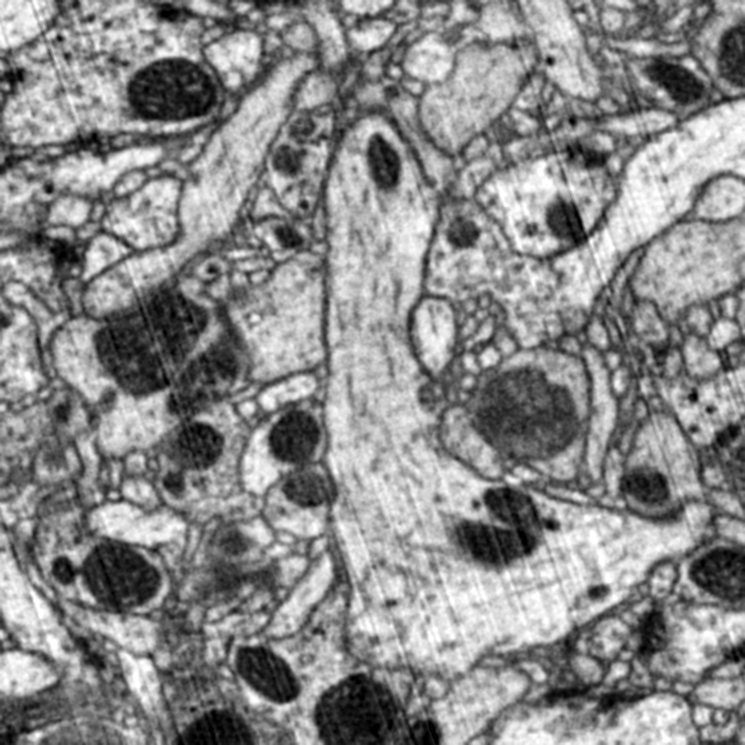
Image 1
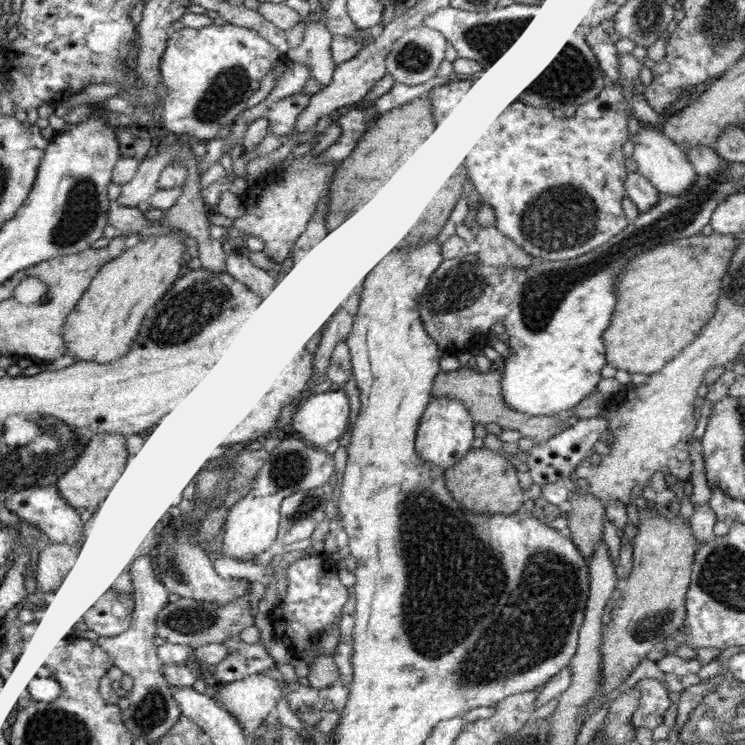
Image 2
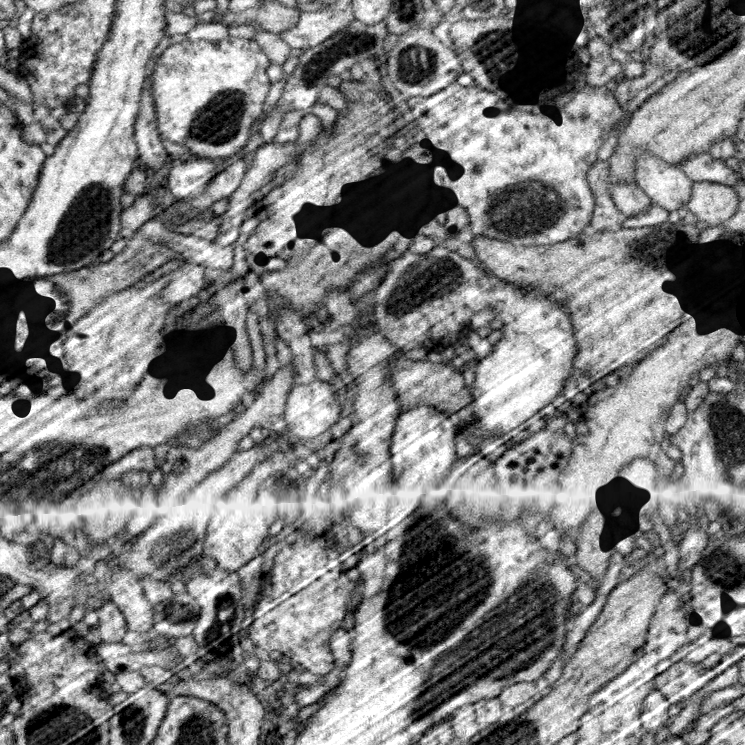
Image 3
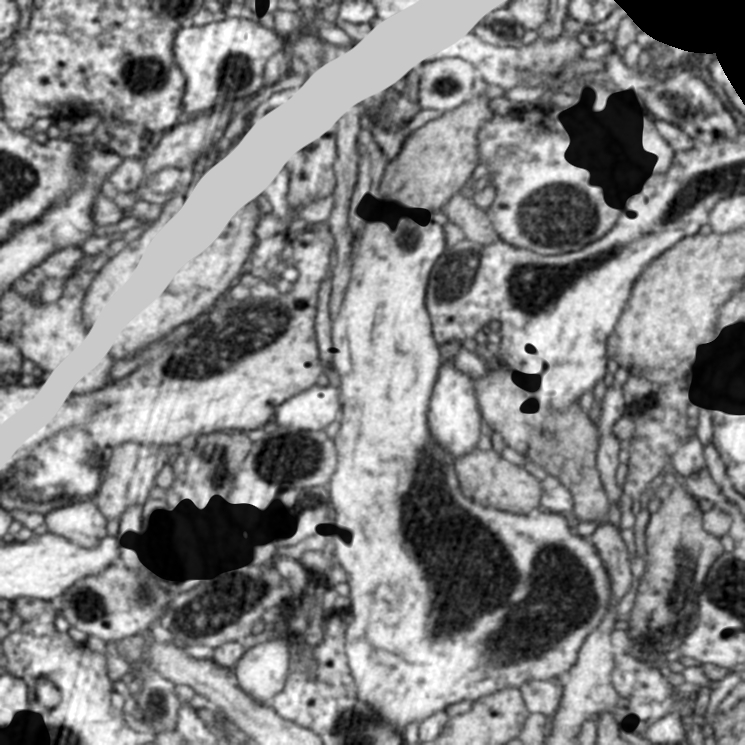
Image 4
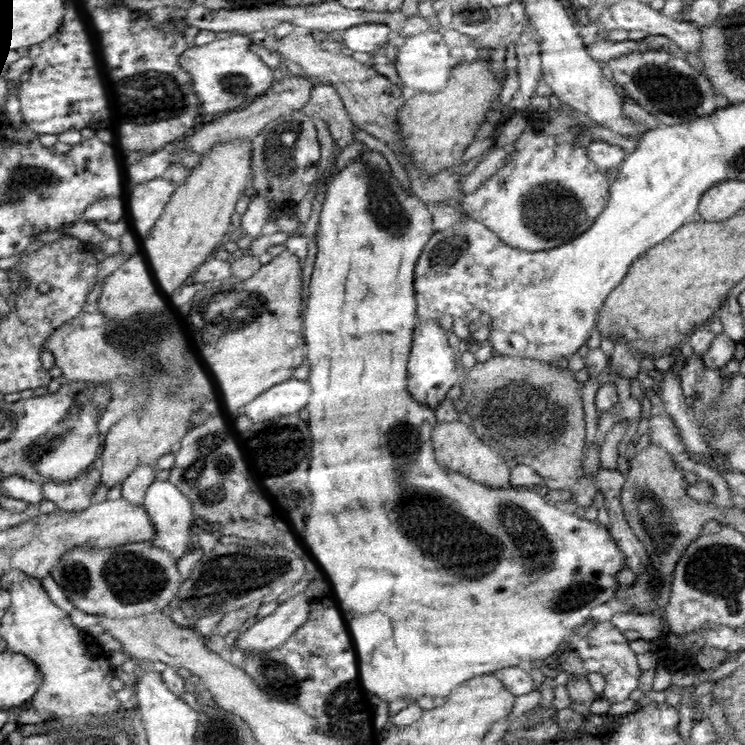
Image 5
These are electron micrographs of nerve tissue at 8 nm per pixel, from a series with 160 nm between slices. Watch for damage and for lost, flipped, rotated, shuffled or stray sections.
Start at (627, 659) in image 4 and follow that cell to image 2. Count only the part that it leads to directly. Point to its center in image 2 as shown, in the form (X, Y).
(654, 702)

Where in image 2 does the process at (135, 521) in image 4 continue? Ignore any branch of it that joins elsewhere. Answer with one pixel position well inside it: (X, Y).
(153, 711)

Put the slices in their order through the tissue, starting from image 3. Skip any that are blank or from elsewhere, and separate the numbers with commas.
3, 2, 4, 5, 1

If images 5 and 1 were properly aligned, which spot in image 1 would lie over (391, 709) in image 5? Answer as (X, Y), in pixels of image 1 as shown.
(404, 704)

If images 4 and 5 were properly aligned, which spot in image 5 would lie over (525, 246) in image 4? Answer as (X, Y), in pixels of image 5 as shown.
(511, 240)

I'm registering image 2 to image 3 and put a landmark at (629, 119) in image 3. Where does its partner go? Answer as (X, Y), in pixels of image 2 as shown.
(653, 132)

